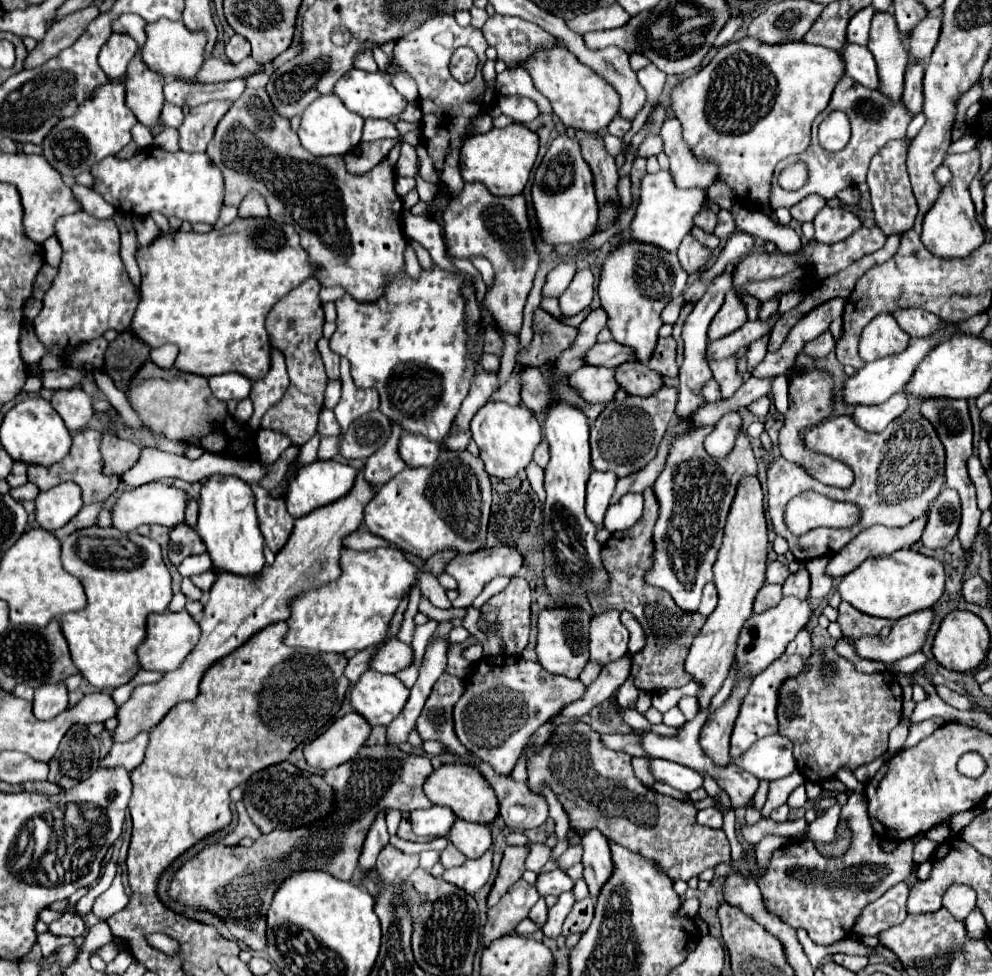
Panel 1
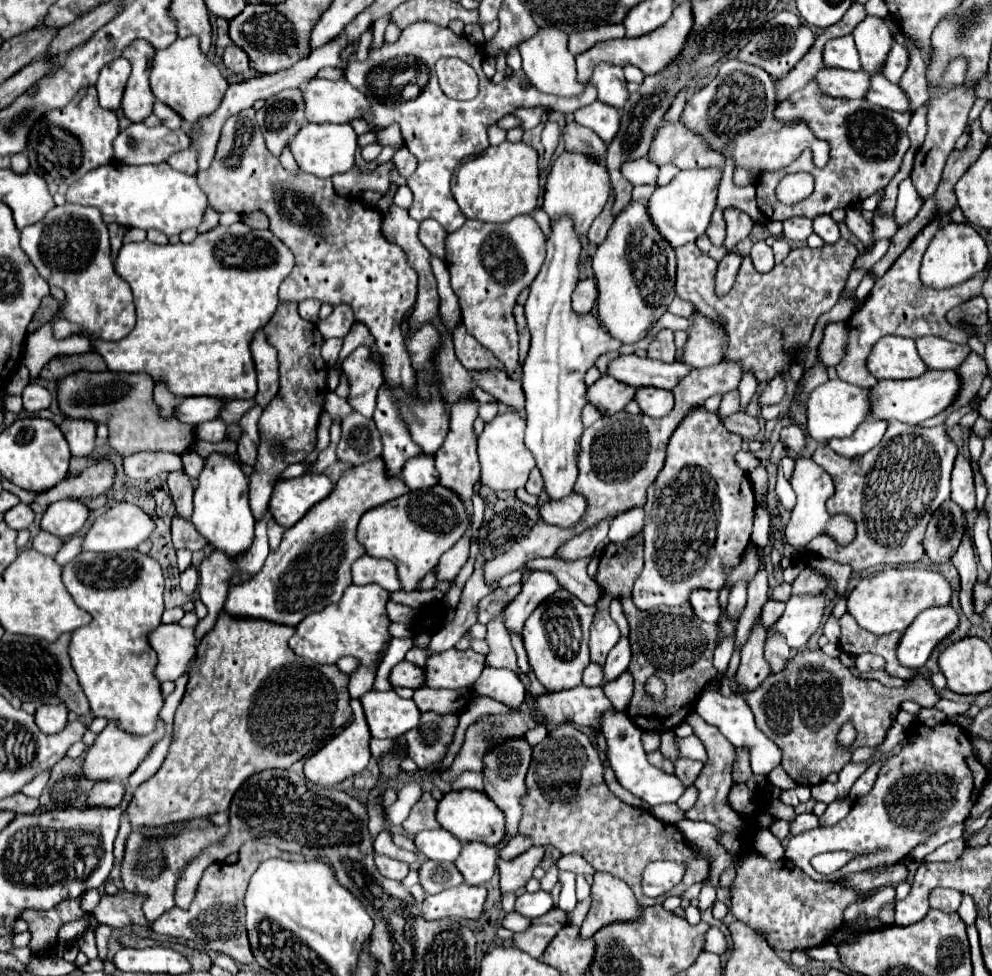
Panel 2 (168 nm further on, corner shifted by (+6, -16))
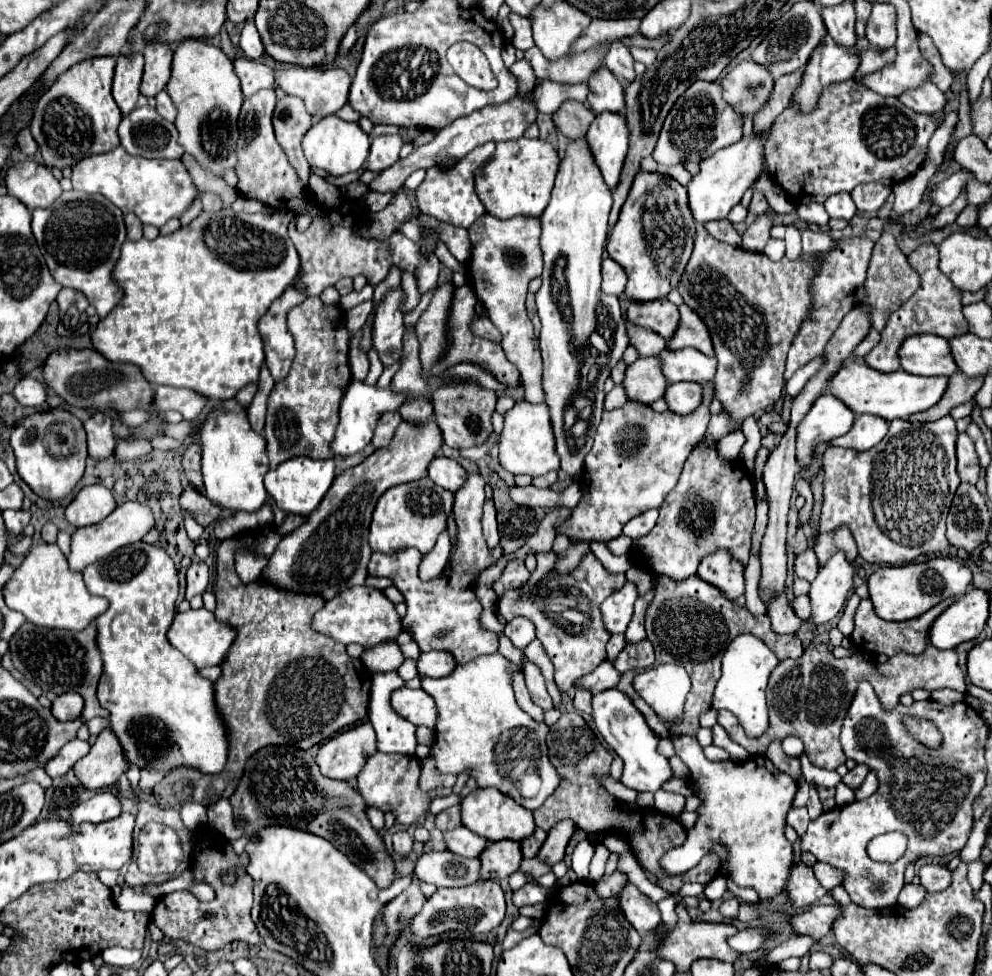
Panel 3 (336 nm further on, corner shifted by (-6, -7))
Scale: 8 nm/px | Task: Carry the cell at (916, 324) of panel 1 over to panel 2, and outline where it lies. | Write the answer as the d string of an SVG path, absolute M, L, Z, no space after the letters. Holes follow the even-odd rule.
M921 336L915 340L915 346L917 346L921 360L933 370L937 370L937 368L955 370L961 366L961 360L965 360L965 356L971 352L969 346L953 344L939 336Z

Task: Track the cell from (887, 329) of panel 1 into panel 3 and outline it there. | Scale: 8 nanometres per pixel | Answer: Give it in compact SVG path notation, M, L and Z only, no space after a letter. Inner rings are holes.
M913 335L913 339L905 339L901 345L901 367L923 377L951 377L959 373L949 341L937 339L935 335Z

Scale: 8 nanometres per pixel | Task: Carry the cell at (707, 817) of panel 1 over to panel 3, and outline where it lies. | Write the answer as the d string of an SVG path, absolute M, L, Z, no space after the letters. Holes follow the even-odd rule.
M659 789L659 791L655 793L655 807L657 807L661 813L667 813L667 815L677 817L677 815L683 811L683 805L685 805L685 797L679 795L679 793L663 791L663 789Z

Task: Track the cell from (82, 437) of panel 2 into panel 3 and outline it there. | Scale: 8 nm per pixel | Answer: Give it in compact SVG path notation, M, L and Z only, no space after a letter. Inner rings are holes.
M95 413L85 421L87 443L89 443L89 457L103 461L113 455L115 451L115 437L111 431L113 419L105 413Z

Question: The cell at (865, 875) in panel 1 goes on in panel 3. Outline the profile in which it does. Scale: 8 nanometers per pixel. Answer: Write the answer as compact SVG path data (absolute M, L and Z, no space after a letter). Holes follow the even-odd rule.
M803 863L793 865L791 877L789 877L789 883L787 883L787 893L789 893L789 901L795 907L805 907L809 903L815 903L823 895L827 895L827 891L815 879L813 869L803 865Z

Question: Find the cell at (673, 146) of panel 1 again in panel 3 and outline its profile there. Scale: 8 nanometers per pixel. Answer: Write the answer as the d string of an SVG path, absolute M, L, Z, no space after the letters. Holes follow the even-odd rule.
M695 81L685 95L677 99L669 115L665 117L663 129L659 133L653 159L659 165L677 165L683 161L701 161L713 155L715 151L737 143L741 139L741 127L743 127L743 117L737 115L737 111L723 101L721 95L721 85L717 81Z

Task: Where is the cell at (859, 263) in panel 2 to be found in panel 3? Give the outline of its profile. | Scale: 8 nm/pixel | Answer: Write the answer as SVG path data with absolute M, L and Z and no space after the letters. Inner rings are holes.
M961 167L961 169L955 171L949 179L945 179L945 181L941 181L941 183L937 183L937 185L933 187L931 203L937 203L937 205L941 205L941 207L951 205L951 203L963 193L963 187L965 187L971 179L975 179L973 175L975 175L973 171Z

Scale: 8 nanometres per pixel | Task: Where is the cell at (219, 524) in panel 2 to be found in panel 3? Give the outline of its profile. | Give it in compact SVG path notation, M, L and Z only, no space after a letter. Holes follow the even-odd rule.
M223 401L221 409L209 413L199 429L203 447L203 481L205 497L209 497L219 507L229 507L233 511L257 511L267 499L263 477L269 471L267 441L263 435L253 431L247 419L247 411L235 401Z

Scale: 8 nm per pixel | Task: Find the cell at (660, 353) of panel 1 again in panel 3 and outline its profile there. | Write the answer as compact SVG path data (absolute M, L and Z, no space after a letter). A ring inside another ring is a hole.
M665 297L663 299L653 299L653 301L633 301L629 299L627 303L627 315L633 319L633 323L641 327L649 327L651 331L657 331L661 337L669 339L677 327L677 307L669 303Z

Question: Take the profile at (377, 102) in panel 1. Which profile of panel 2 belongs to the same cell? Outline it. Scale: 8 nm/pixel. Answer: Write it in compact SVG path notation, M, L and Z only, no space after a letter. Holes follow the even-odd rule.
M311 80L301 90L309 122L345 124L363 120L363 114L373 110L367 96L353 88L347 80Z

